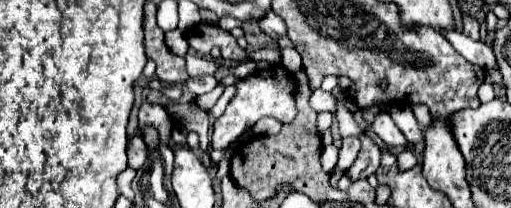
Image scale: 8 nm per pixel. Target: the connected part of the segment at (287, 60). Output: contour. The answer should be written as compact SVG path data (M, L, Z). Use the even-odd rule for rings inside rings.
M285 48L281 52L283 52L283 66L287 70L291 70L293 74L299 72L301 70L301 56L299 56L299 52L297 50L289 50L289 48Z

